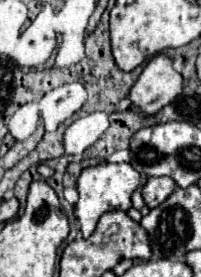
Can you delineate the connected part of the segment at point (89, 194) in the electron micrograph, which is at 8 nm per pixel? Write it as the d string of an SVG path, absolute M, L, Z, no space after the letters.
M102 162L98 166L82 170L78 178L78 194L80 200L76 204L76 218L80 222L80 230L84 238L90 238L102 214L110 210L130 210L132 208L132 192L140 186L140 174L130 164L110 164Z

